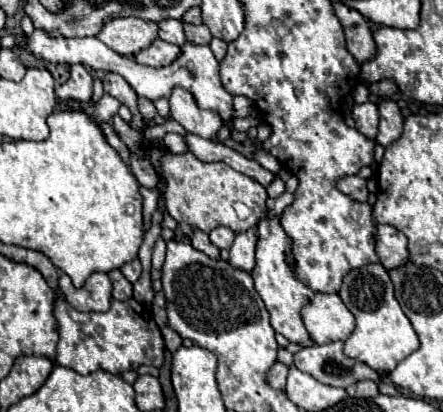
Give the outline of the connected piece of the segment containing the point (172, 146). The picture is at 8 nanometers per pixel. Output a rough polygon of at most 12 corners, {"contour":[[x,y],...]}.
{"contour":[[166,134],[164,146],[168,152],[186,152],[182,134]]}

